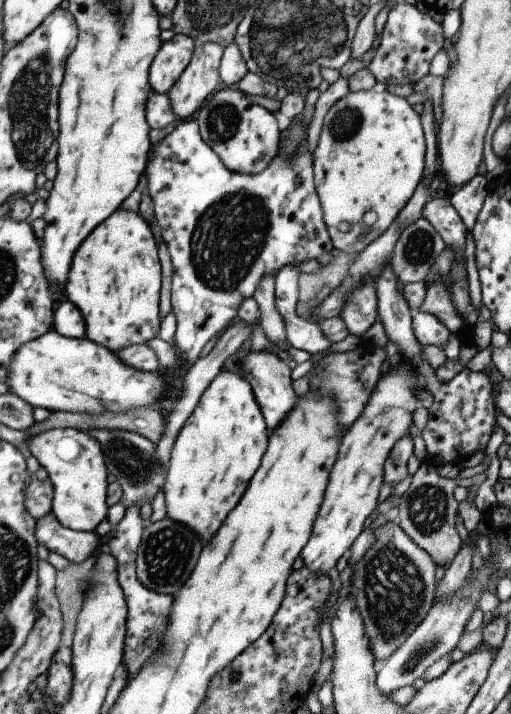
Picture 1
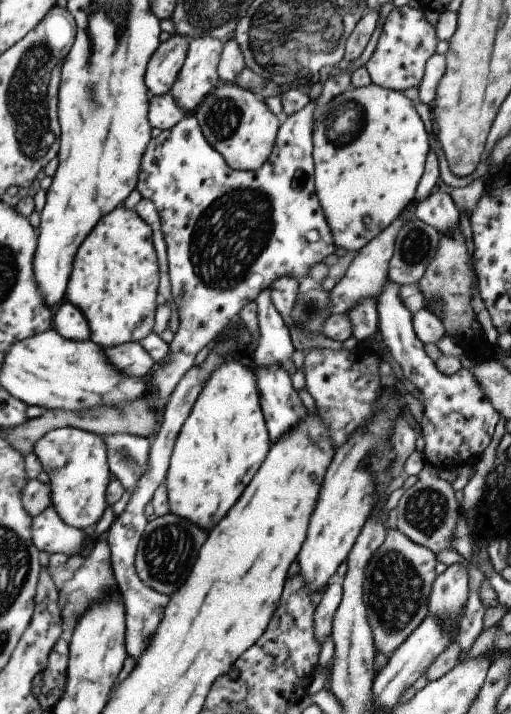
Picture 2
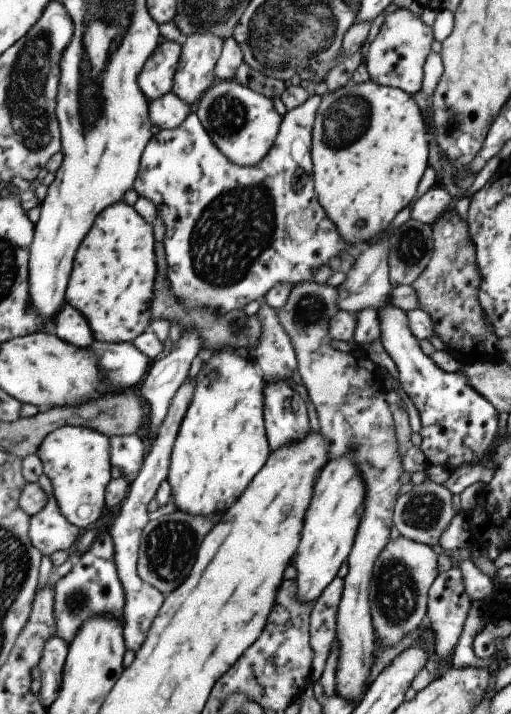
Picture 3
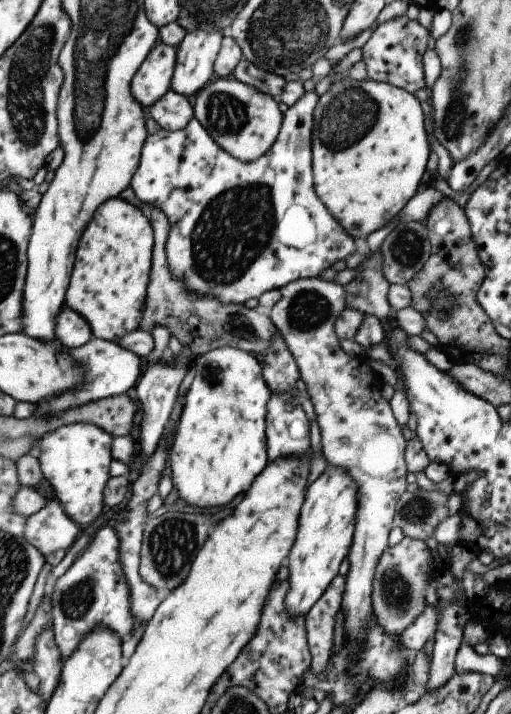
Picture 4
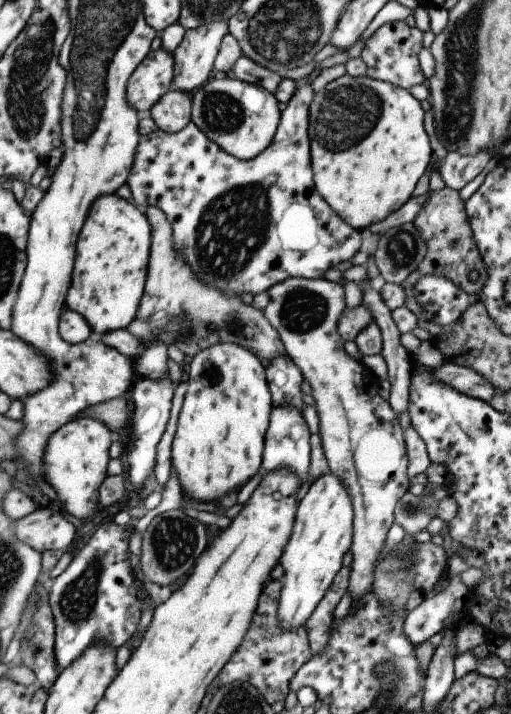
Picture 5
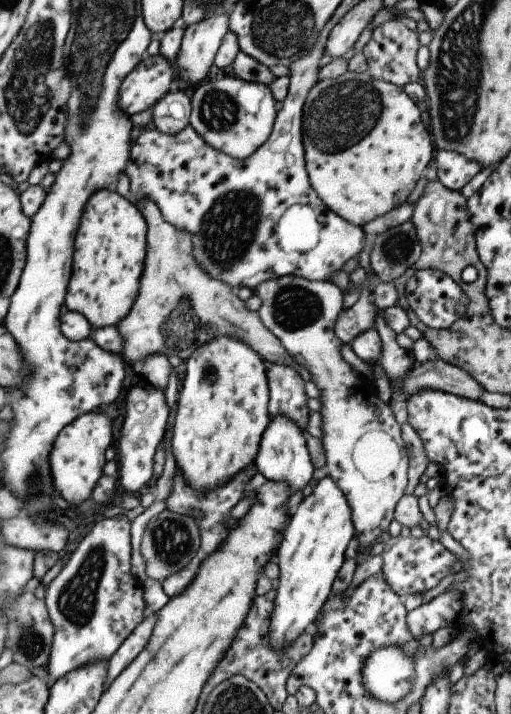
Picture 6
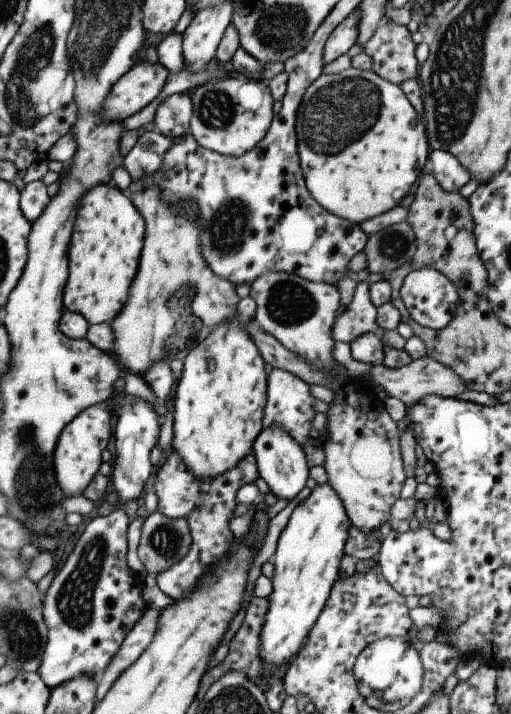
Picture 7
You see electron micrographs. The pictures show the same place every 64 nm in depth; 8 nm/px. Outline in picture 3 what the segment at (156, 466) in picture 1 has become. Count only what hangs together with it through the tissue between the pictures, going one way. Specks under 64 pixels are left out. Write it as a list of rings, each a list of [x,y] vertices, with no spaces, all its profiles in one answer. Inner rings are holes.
[[[133,433],[109,437],[108,443],[110,466],[117,468],[125,482],[131,484],[141,470],[147,442]]]

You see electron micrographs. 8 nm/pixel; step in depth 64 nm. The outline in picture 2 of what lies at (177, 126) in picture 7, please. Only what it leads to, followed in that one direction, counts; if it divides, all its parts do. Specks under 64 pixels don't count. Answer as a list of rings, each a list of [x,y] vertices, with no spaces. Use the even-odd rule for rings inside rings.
[[[168,92],[148,97],[146,117],[151,128],[159,128],[161,131],[163,129],[170,129],[184,116],[185,113],[178,108],[177,103]]]

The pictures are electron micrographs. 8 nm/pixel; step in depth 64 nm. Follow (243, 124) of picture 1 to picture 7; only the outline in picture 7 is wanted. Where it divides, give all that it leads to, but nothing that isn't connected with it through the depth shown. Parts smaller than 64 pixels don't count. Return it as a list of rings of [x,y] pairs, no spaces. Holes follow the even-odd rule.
[[[238,75],[211,79],[189,92],[192,115],[189,132],[200,147],[213,152],[240,157],[251,150],[267,132],[273,118],[273,99],[268,83],[251,81]]]

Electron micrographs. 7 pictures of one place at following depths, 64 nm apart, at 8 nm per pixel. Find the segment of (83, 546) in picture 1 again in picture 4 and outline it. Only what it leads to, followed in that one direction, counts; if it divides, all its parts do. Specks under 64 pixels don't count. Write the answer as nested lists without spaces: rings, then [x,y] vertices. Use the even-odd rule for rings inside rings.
[[[41,478],[35,488],[41,491],[45,503],[35,514],[26,517],[24,539],[43,556],[69,549],[82,528],[63,512],[45,478]]]

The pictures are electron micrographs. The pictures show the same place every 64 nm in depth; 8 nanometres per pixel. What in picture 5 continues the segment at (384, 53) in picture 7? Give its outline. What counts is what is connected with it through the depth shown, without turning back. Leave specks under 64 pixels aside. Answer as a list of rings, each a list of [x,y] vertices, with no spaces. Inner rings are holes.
[[[404,21],[386,22],[379,26],[363,42],[363,48],[359,53],[359,57],[366,64],[366,75],[405,90],[417,84],[425,85],[427,80],[418,63],[418,52],[423,48],[421,46],[422,33],[417,27],[408,26]]]

